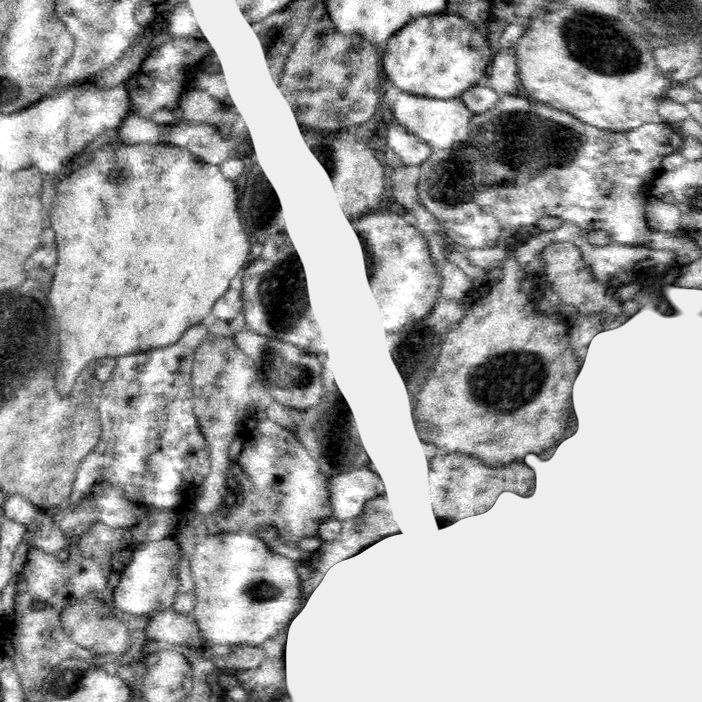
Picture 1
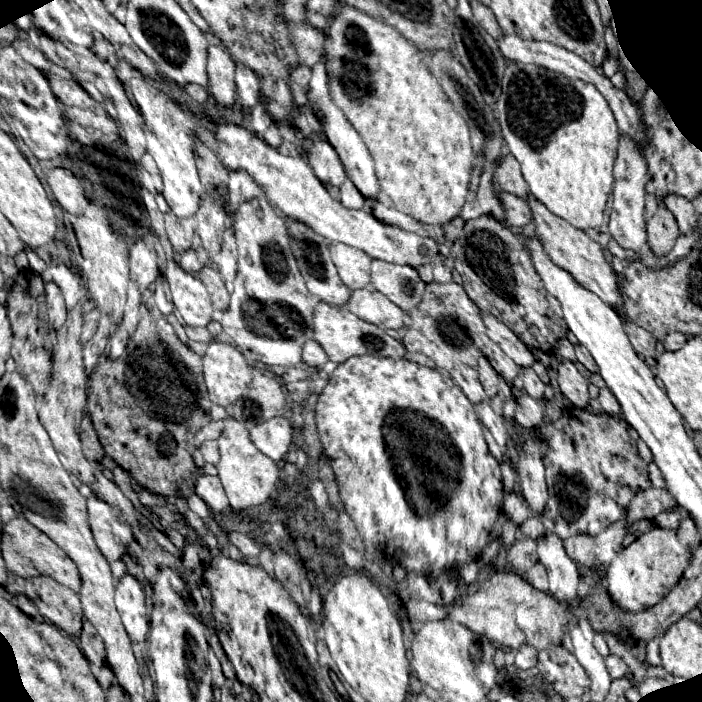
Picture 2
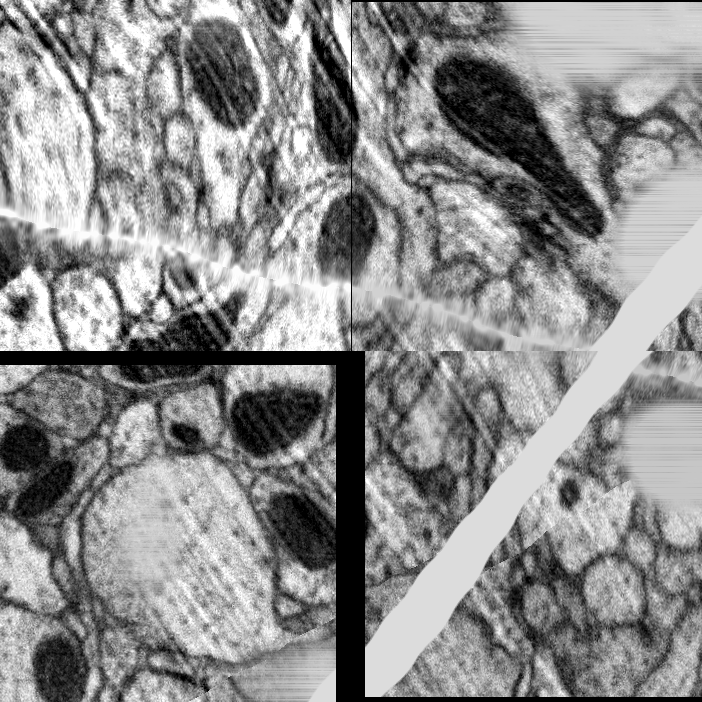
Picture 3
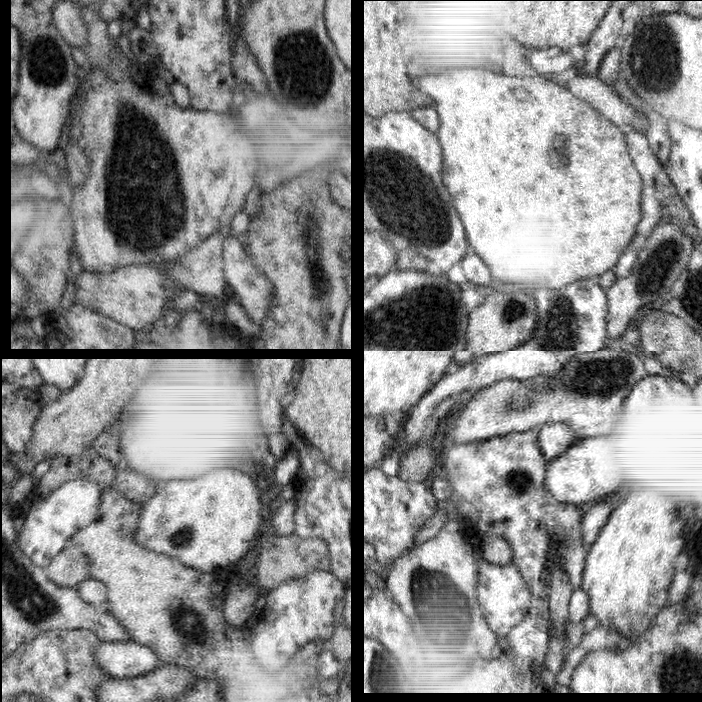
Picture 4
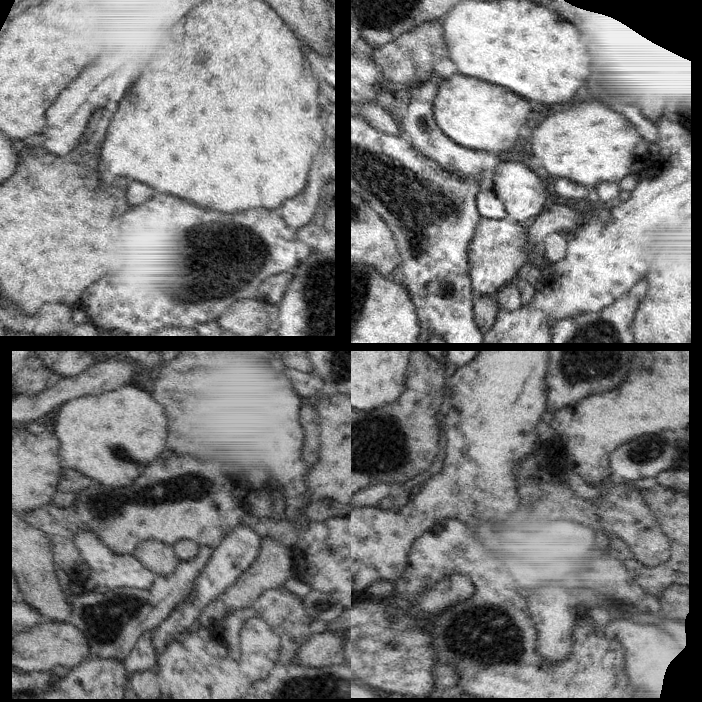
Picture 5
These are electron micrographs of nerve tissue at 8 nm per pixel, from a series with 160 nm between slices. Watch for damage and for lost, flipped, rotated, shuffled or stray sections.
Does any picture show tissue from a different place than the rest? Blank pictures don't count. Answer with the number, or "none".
2

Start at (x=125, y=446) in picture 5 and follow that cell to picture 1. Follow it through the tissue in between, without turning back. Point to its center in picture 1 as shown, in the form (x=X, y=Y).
(x=243, y=591)

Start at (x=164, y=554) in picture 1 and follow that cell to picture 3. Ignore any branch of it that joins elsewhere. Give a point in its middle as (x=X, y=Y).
(x=614, y=591)

